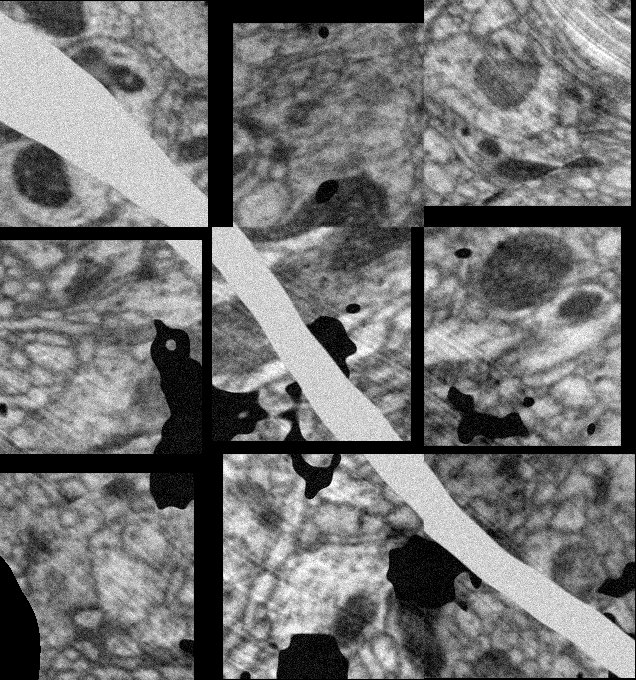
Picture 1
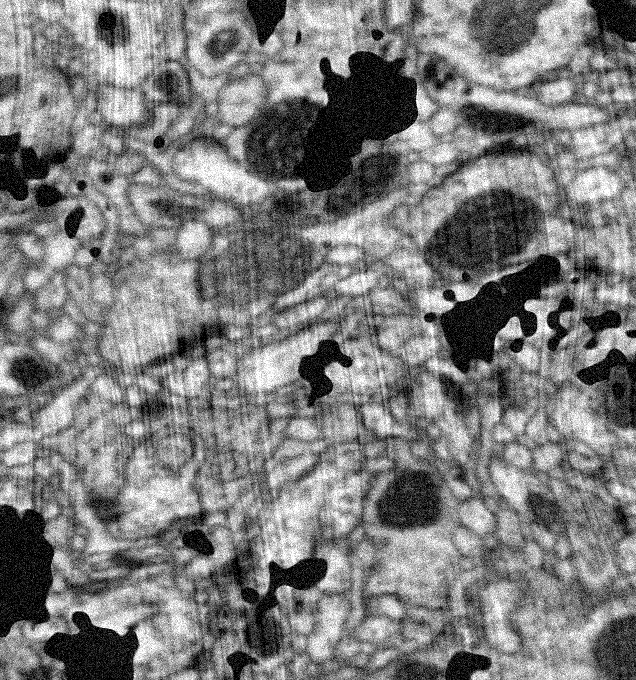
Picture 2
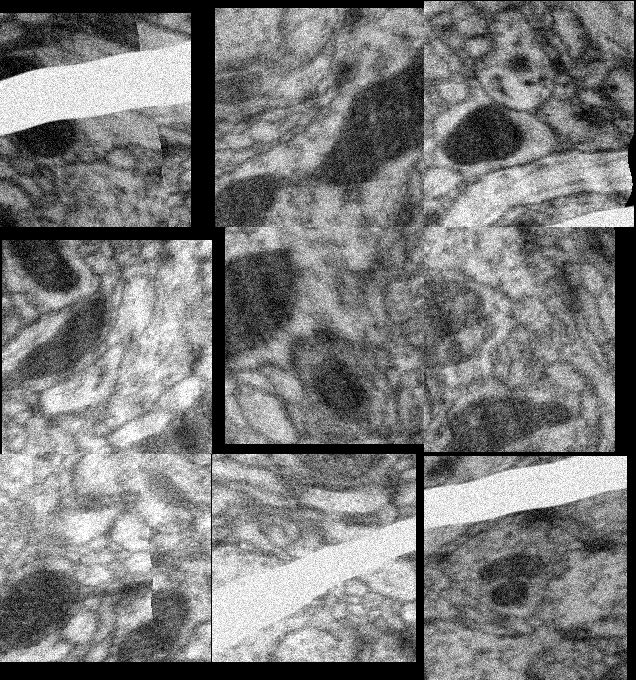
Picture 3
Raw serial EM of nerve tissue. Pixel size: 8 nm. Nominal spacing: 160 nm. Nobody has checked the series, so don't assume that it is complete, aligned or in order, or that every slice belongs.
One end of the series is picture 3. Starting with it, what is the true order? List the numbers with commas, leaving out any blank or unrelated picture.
3, 1, 2

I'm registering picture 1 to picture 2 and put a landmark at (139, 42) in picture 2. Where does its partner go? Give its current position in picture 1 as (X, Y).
(77, 190)

